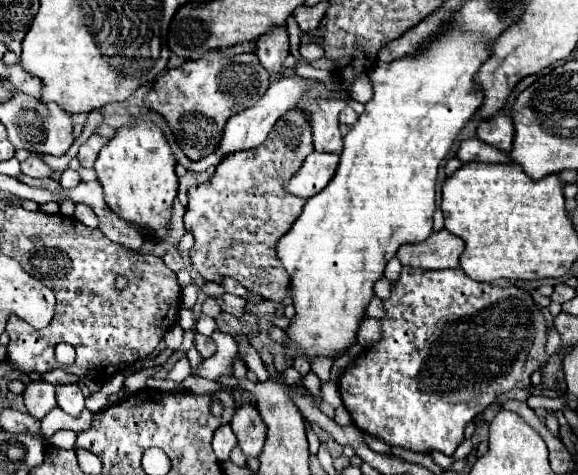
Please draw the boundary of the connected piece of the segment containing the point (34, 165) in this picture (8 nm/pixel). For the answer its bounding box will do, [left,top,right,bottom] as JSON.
[22,155,52,177]

